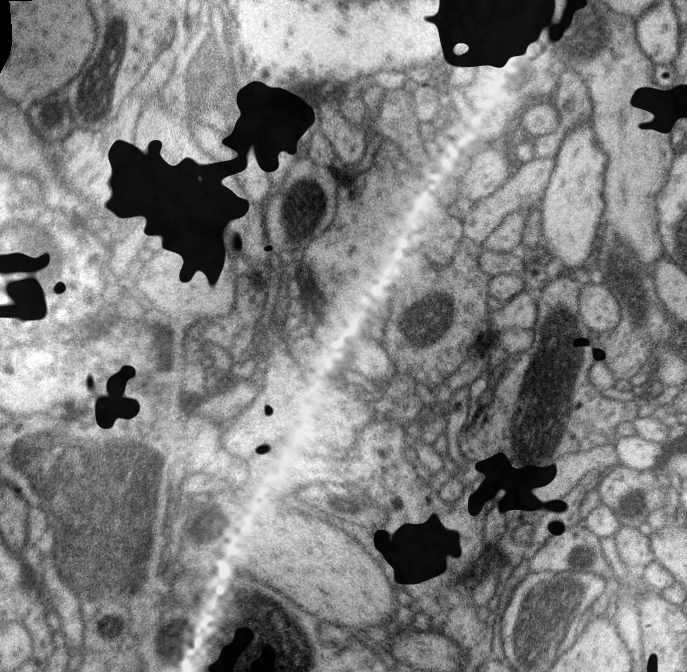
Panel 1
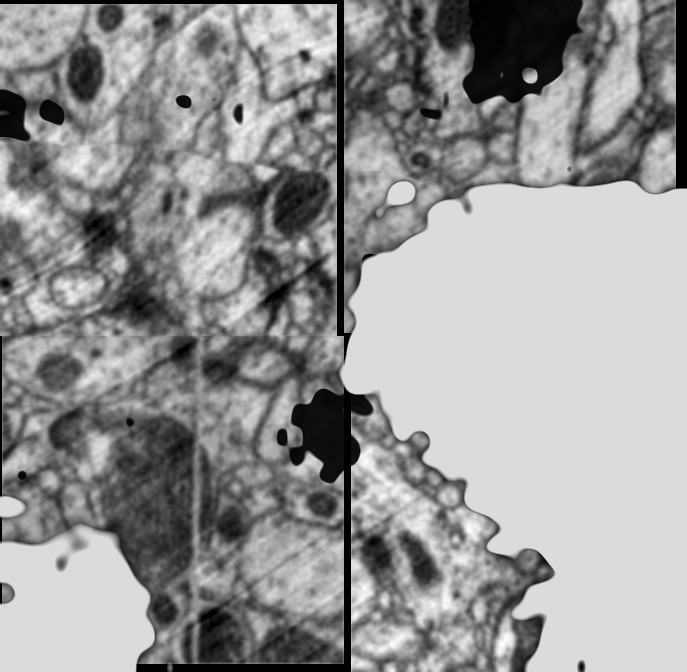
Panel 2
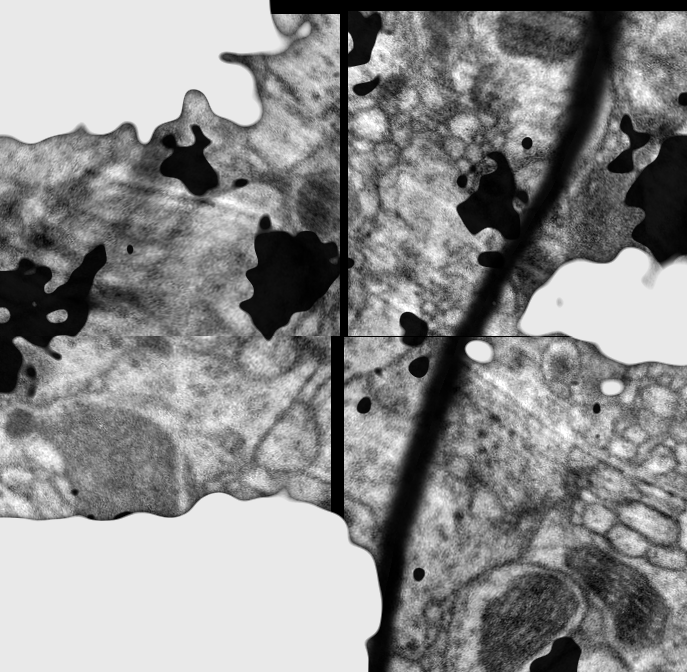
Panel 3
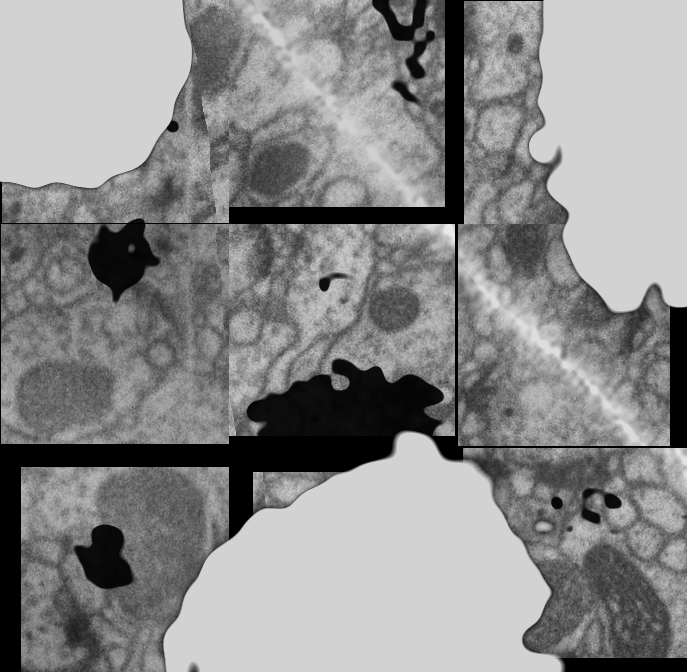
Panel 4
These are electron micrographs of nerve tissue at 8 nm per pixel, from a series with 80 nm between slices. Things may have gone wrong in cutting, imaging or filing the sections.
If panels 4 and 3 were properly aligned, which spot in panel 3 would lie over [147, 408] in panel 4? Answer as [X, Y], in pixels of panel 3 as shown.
[123, 379]

